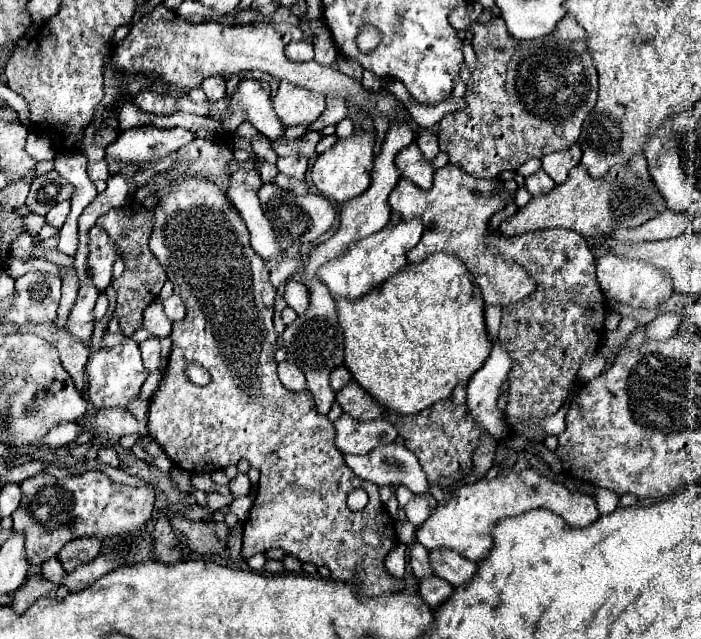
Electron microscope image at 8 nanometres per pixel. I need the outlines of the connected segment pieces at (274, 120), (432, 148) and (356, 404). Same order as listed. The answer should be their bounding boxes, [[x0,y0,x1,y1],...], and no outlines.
[[232,80,284,140],[416,130,440,160],[336,380,384,420]]

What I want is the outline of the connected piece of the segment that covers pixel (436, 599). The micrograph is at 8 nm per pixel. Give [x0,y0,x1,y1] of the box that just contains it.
[420,576,454,608]

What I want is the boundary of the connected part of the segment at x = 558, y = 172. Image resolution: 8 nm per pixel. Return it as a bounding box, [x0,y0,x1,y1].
[542,144,582,184]

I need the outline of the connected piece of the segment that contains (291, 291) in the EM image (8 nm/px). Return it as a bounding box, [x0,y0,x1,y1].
[284,278,308,314]

